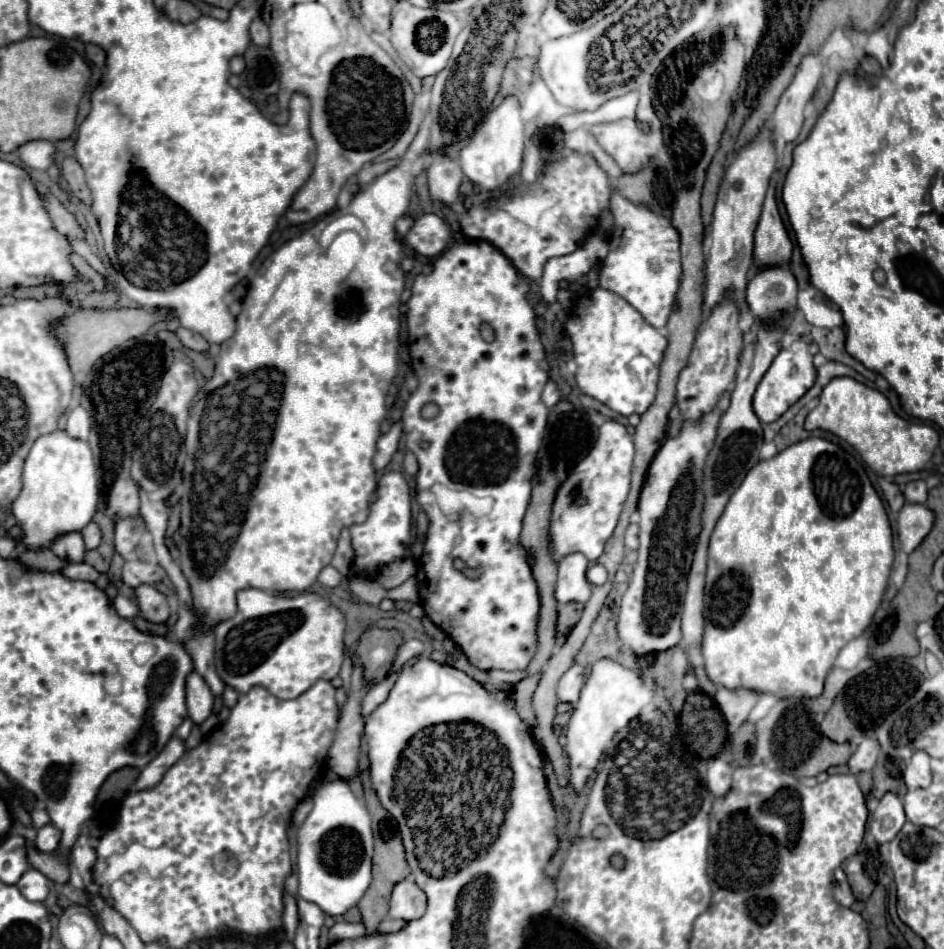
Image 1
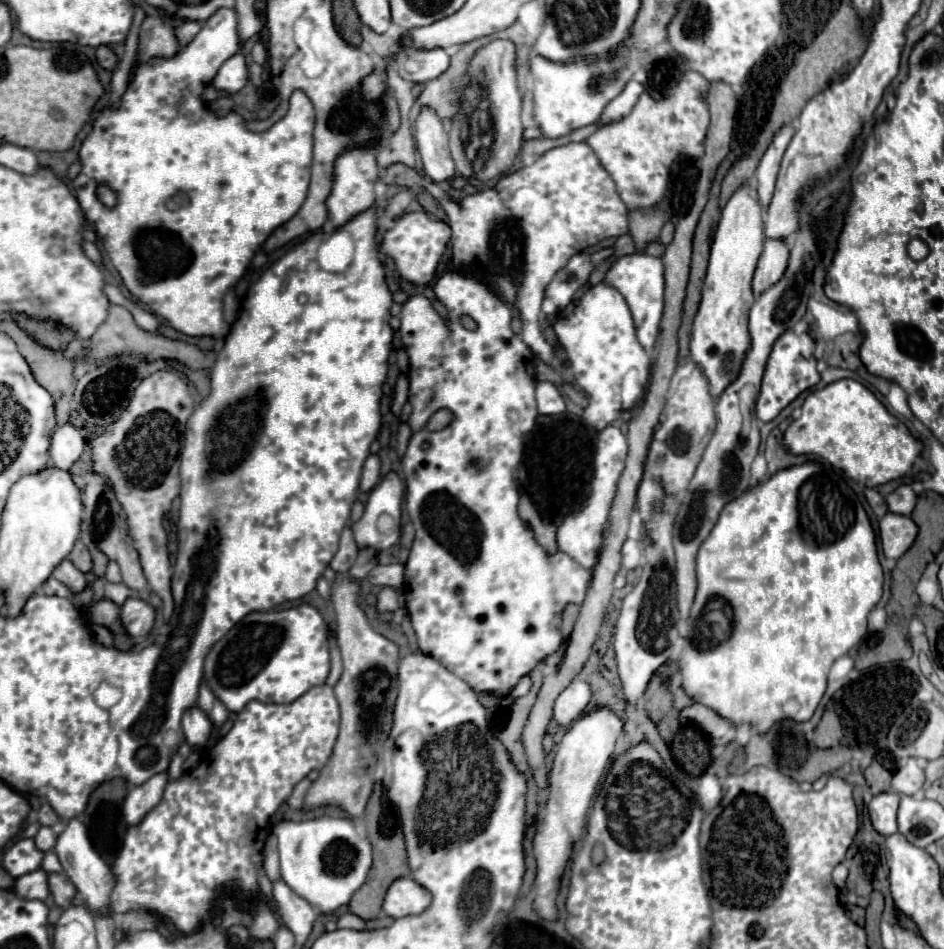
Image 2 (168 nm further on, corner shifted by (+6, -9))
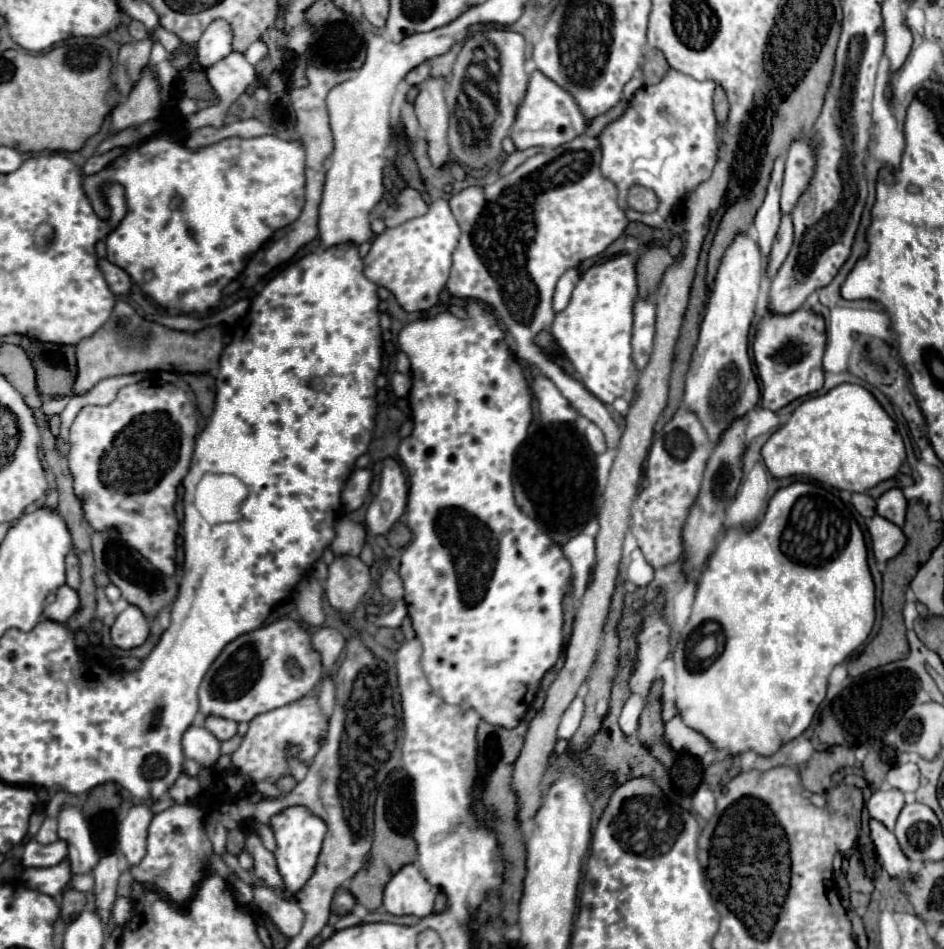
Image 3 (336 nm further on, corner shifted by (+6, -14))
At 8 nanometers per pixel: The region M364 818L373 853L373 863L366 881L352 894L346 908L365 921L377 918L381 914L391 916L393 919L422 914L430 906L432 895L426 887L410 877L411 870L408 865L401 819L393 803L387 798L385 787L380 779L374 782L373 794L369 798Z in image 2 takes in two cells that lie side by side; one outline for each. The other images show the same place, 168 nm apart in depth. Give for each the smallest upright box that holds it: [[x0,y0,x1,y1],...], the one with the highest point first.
[[346,779,411,921],[383,877,432,919]]

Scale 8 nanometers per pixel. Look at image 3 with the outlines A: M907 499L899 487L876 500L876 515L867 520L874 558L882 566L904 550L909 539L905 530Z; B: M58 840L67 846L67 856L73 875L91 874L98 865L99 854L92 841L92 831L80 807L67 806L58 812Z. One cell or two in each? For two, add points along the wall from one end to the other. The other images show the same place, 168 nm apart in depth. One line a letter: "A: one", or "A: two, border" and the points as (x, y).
A: two, border (877, 514), (894, 522), (903, 529)
B: one

